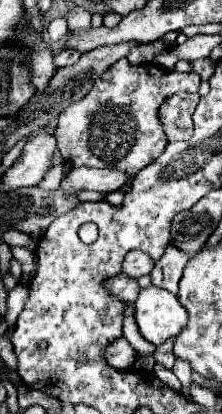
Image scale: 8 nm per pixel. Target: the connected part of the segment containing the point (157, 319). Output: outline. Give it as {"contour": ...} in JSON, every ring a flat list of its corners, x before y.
{"contour":[[151,286,141,290,135,300,135,320,141,336,159,346,187,326,187,310,177,302,175,294]]}

